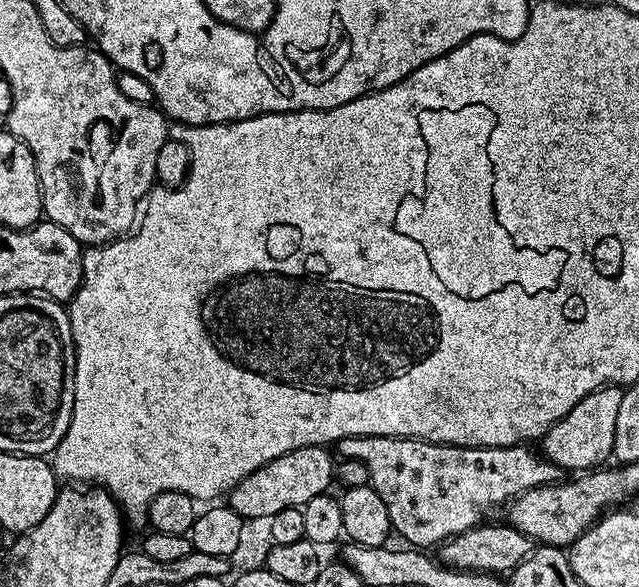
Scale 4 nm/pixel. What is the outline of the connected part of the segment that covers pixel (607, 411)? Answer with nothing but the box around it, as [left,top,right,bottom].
[542,386,621,474]

